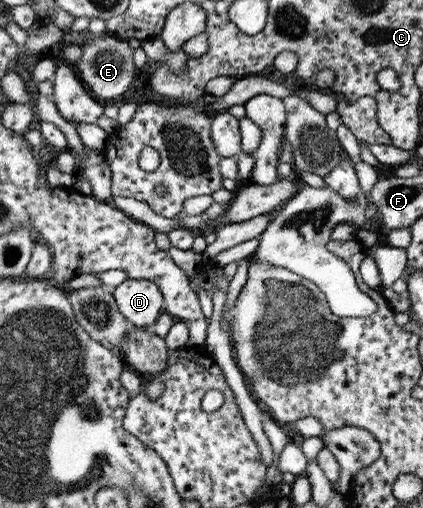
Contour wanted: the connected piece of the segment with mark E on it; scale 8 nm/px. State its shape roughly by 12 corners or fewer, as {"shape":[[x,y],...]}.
{"shape":[[106,34],[79,46],[72,67],[104,104],[137,74],[127,41]]}

